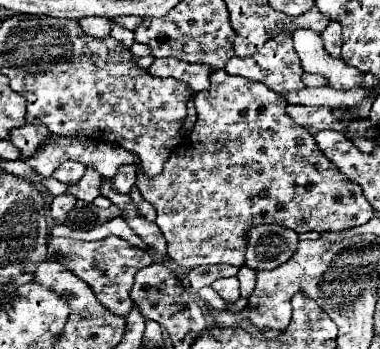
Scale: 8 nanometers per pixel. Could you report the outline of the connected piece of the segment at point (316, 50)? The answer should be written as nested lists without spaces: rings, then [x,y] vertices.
[[[297,29],[293,33],[293,43],[303,71],[315,71],[323,75],[333,89],[351,89],[361,83],[361,71],[347,65],[343,59],[331,57],[323,49],[323,39],[319,33]]]

